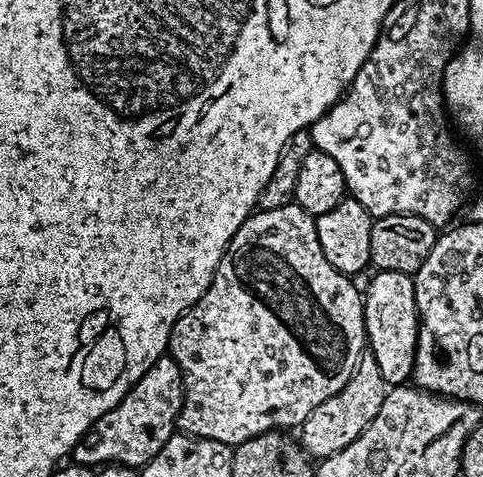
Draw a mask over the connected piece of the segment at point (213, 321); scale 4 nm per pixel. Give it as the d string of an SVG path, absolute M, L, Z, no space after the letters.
M295 201L278 209L257 209L246 221L242 221L238 233L234 233L234 237L228 242L228 248L218 261L206 293L202 293L200 300L189 311L185 311L182 318L172 326L167 354L178 365L184 378L184 404L176 418L176 426L183 434L210 441L222 441L229 445L245 443L267 431L299 428L306 421L306 417L310 417L310 413L314 413L314 409L322 405L322 401L334 397L334 393L338 393L346 385L346 381L350 381L365 351L363 298L354 289L351 278L334 269L330 261L326 261L326 253L322 253L322 241L318 241L315 218L307 215Z

